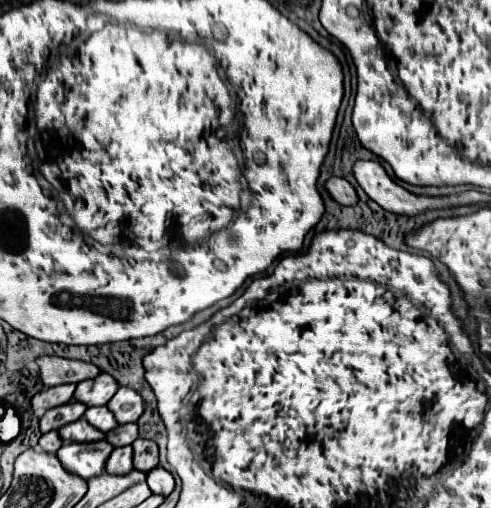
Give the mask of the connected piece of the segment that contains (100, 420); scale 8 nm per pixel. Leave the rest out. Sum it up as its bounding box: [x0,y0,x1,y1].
[83,405,119,433]

